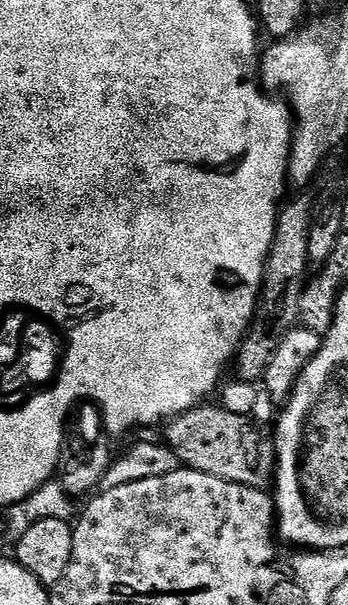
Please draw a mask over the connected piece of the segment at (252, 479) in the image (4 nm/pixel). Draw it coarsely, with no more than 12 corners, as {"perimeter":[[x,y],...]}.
{"perimeter":[[197,405],[167,424],[189,471],[261,489],[276,444],[249,416]]}

